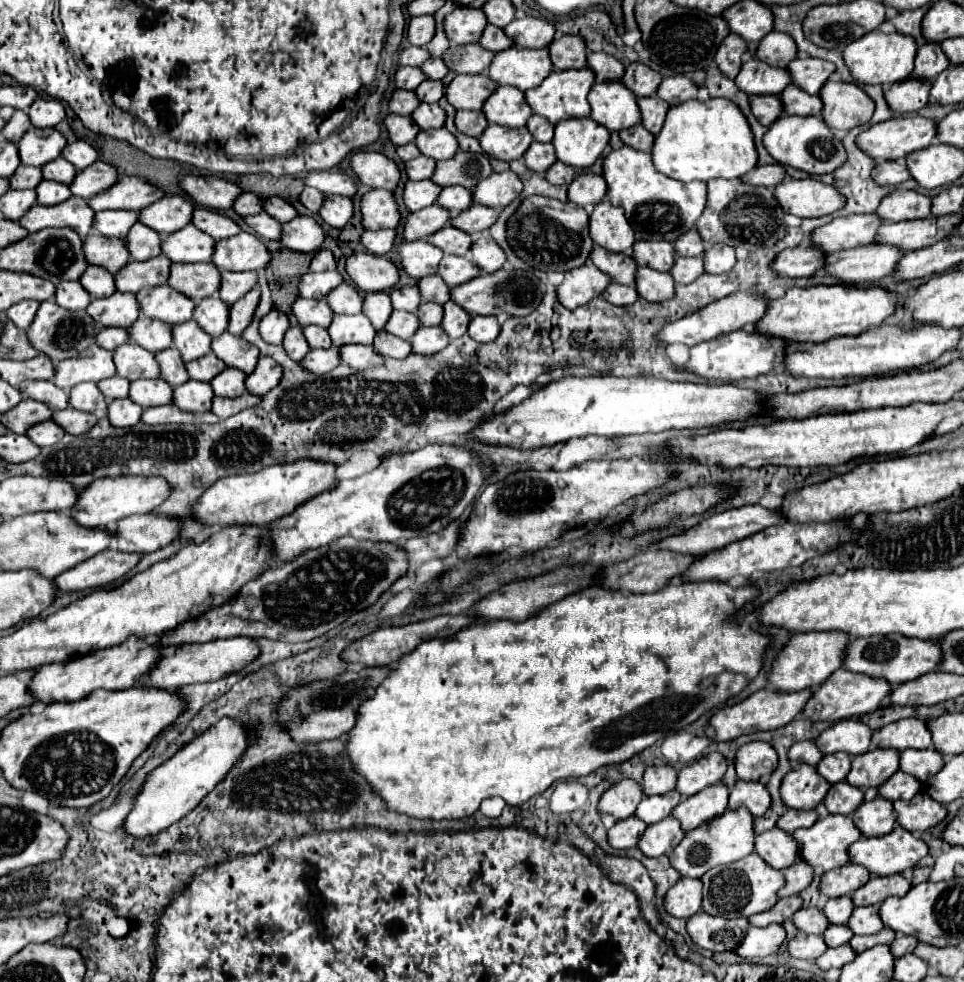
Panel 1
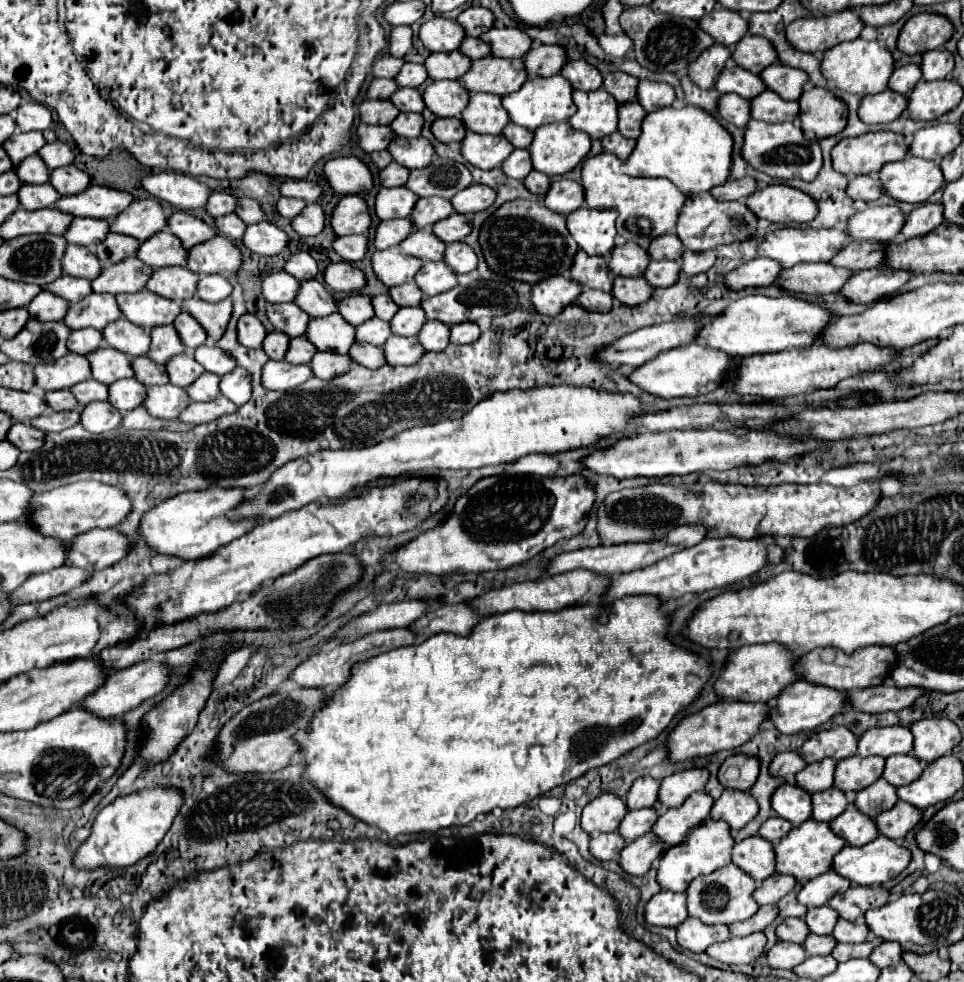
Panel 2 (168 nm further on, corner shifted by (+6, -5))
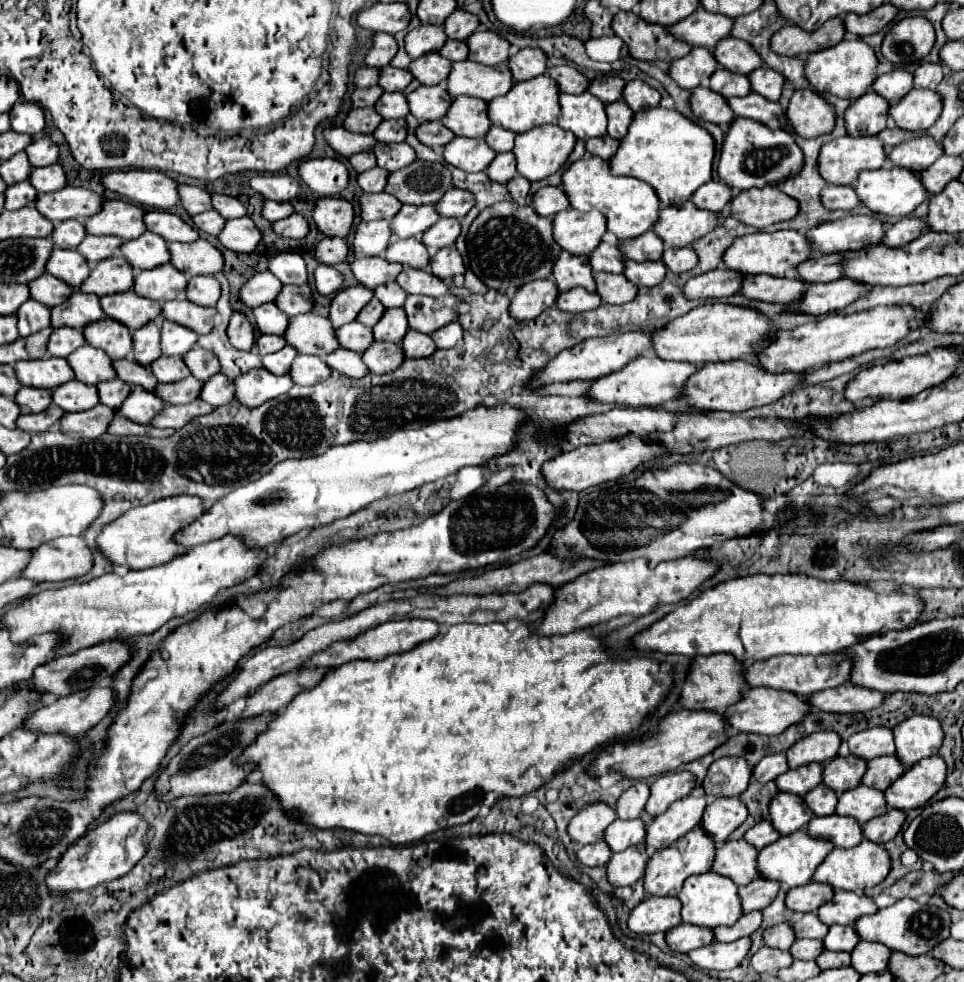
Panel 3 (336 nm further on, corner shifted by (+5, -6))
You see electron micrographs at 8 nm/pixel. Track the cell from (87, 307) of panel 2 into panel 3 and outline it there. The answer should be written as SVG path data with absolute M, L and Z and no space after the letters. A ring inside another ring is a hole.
M77 291L65 303L51 309L51 325L59 327L75 327L85 329L89 323L103 319L105 313L101 311L101 303L97 295L87 295Z

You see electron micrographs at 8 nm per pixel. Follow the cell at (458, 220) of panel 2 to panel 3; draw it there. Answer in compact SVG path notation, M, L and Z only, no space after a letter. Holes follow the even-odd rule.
M441 217L433 227L429 227L423 235L423 243L427 249L443 249L455 245L461 235L461 223L453 217Z

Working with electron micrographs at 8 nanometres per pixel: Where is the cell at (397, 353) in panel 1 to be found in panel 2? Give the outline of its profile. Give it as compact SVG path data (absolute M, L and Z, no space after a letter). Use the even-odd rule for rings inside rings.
M356 342L356 346L352 346L352 350L348 352L348 356L356 364L360 364L364 368L370 368L370 370L384 366L384 352L380 348L376 348L376 346L372 346L372 344L360 344L360 342Z

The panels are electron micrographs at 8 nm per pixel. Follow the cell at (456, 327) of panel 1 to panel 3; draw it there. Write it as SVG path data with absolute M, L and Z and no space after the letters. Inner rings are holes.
M413 329L407 331L405 339L401 341L401 347L405 349L407 357L429 357L437 349L431 335L425 335L425 333L419 333Z

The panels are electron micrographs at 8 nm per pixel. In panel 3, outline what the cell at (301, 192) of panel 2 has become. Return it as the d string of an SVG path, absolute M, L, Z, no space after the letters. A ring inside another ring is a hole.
M255 175L249 185L253 191L273 201L293 201L301 189L301 183L289 175Z

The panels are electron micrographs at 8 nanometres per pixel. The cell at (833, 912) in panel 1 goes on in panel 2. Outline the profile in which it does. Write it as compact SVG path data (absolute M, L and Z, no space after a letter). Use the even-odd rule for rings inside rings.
M820 906L820 908L810 908L804 922L806 920L808 920L808 930L812 934L832 934L838 922L838 914L828 906Z

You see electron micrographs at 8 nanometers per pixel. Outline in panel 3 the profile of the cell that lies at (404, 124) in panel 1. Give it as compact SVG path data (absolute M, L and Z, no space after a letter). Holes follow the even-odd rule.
M331 127L325 131L325 137L327 137L327 143L343 157L371 151L377 143L377 139L371 133L355 133L345 127Z

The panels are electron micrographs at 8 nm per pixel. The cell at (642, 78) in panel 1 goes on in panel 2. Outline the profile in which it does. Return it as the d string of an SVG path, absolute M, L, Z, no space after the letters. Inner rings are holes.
M612 72L604 78L602 88L616 98L616 102L630 102L636 100L636 86L638 78L626 74L626 72Z

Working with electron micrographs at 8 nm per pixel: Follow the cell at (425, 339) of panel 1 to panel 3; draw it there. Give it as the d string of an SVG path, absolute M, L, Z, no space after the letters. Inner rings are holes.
M375 341L369 347L369 351L363 353L363 359L371 373L381 375L381 373L391 373L391 371L399 369L401 363L405 361L405 351L399 343Z

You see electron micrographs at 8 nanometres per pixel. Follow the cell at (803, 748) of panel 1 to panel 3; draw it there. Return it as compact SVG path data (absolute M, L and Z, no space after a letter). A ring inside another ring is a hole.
M775 753L775 755L763 757L763 759L753 767L753 779L757 779L759 783L767 783L767 781L775 781L775 779L777 779L779 775L783 775L785 771L789 771L785 753Z

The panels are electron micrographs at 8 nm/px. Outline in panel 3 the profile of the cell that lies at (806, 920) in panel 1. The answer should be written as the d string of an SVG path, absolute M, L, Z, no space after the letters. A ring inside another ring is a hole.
M779 923L779 925L773 925L769 929L765 929L763 933L763 941L765 945L769 947L777 947L777 949L789 949L795 941L795 933L793 933L793 927L789 923Z

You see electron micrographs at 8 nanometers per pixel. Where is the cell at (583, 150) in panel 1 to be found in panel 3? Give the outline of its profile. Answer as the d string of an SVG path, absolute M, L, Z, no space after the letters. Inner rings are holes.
M541 125L517 135L513 153L517 155L517 171L529 181L545 179L557 173L573 153L577 137L559 125Z

